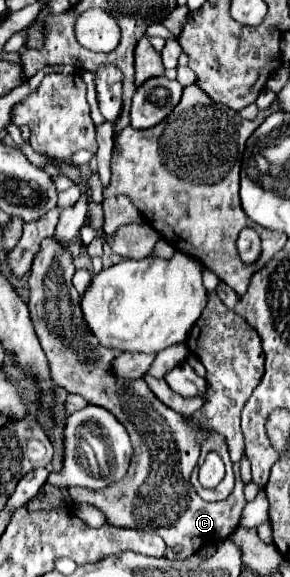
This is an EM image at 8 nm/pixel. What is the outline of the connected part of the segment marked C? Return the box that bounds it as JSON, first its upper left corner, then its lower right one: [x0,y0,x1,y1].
[29,236,247,560]

